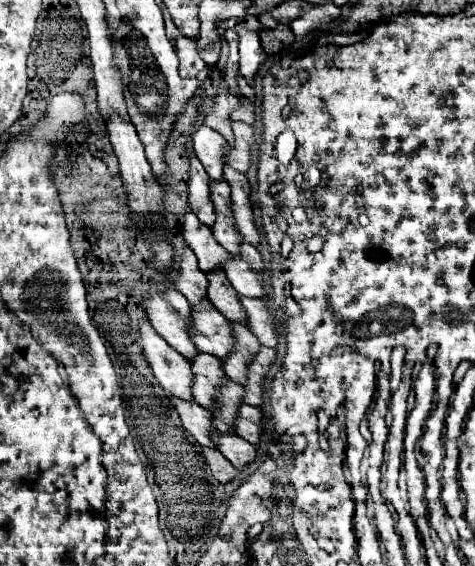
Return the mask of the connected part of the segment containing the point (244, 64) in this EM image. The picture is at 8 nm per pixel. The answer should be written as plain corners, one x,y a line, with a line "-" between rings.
247,31
239,37
239,73
245,79
253,79
267,59
267,53
263,51
259,43
259,35
255,31

